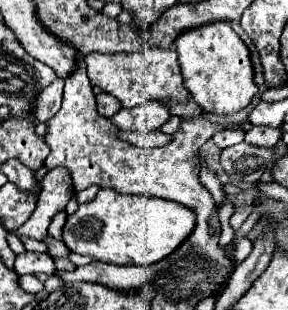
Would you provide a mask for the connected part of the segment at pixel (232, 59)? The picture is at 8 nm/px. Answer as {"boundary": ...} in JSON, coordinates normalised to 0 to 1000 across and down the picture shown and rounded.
{"boundary":[[[760,68],[760,81],[726,81],[719,94],[684,94],[677,106],[635,106],[635,119],[608,132],[608,165],[622,177],[635,274],[705,365],[760,377],[816,371],[892,306],[899,281],[885,268],[865,158],[802,94],[795,68]]]}

